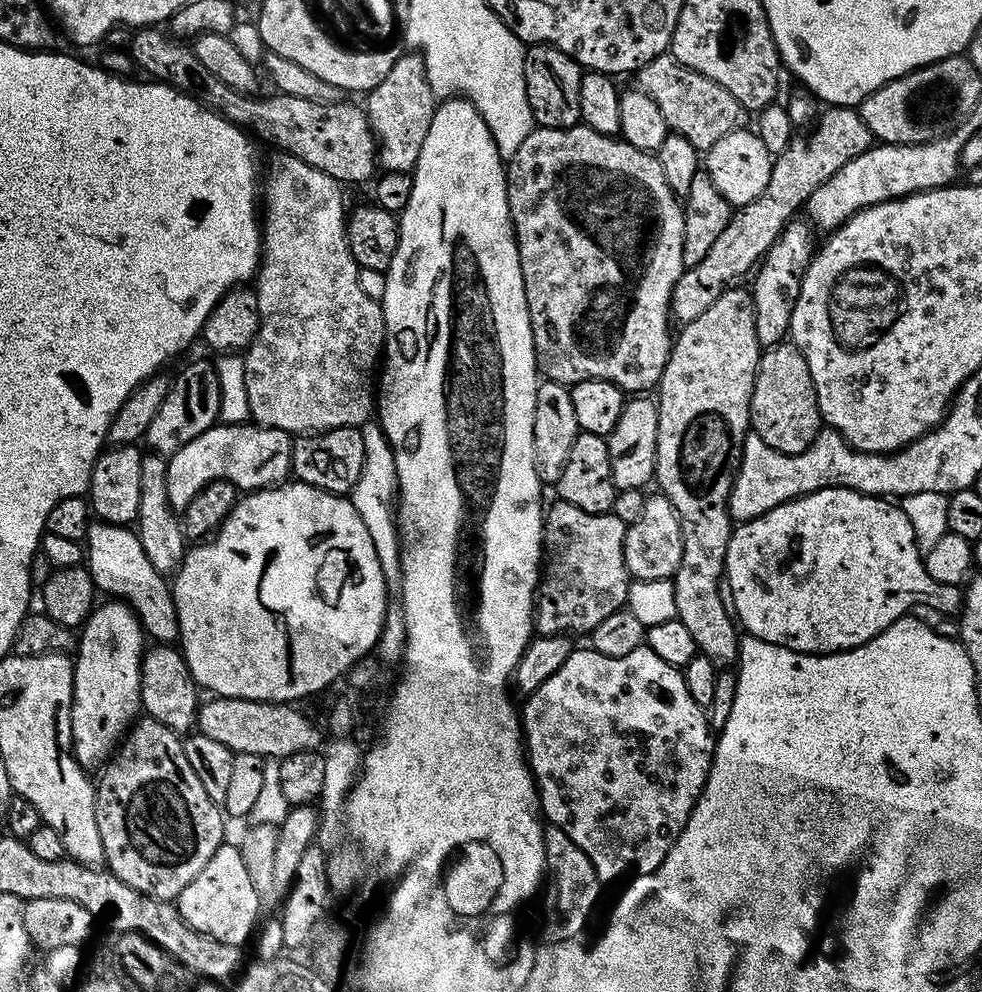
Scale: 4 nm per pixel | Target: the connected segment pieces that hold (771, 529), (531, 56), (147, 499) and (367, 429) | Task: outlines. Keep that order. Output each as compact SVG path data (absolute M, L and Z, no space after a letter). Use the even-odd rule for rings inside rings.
M823 488L800 496L796 500L787 500L784 504L774 506L774 510L766 510L766 514L755 516L753 520L737 523L732 530L732 537L724 559L723 579L728 580L731 593L734 594L735 619L745 633L762 642L770 642L774 646L789 648L795 652L845 652L851 648L870 642L878 634L896 623L912 604L912 600L928 600L930 607L941 617L955 617L960 611L962 592L955 584L940 584L924 568L924 557L916 545L914 526L910 526L910 518L900 509L899 503L888 498L868 496L864 492L855 492L849 488Z
M534 44L524 54L524 77L526 78L526 94L532 107L532 119L537 125L545 128L572 128L581 123L580 119L580 78L582 69L576 59L552 44ZM546 96L546 104L554 104L554 108L546 108L542 102Z
M148 450L142 455L142 494L138 498L134 531L140 537L142 549L154 570L163 574L175 573L184 559L186 537L181 517L168 501L168 462L159 452Z
M379 423L361 424L359 429L366 454L362 462L362 470L351 490L350 499L354 510L358 510L358 518L362 518L362 523L365 524L366 530L370 534L370 542L374 542L374 550L378 554L378 562L384 571L385 580L396 582L400 578L402 541L397 525L394 523L394 505L398 500L394 454Z

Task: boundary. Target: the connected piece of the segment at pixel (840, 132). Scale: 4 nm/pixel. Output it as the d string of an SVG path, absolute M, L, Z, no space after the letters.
M828 106L817 115L811 125L809 136L793 135L786 150L775 153L770 182L766 182L766 190L754 198L754 202L739 205L733 211L730 222L726 222L726 230L722 230L710 246L706 258L698 262L698 266L685 268L672 291L670 316L677 325L683 326L694 322L704 311L710 310L714 302L723 294L739 276L753 271L764 259L764 255L774 246L778 234L790 221L794 214L805 207L810 194L818 186L833 176L850 158L858 158L867 148L873 147L874 137L870 126L852 106Z

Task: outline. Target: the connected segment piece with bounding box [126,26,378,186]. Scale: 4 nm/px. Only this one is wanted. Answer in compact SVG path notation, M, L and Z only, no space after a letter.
M160 26L137 27L132 32L131 42L126 46L135 67L140 72L144 71L145 77L172 85L176 91L186 93L199 104L219 112L233 124L251 130L257 137L269 136L280 147L277 149L287 155L297 156L302 162L322 170L322 174L330 174L330 178L340 181L341 185L360 184L363 180L373 179L372 171L378 168L378 149L368 123L368 113L361 105L359 108L356 104L344 104L343 99L316 102L310 98L294 98L283 94L272 94L269 100L252 100L256 98L226 86L226 82L222 82L213 72L206 70L202 62L198 62L187 43L167 31L164 33L162 29Z

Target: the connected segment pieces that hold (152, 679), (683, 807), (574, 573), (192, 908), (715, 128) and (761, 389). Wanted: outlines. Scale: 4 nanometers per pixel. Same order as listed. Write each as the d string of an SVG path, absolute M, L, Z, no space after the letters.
M153 643L140 657L140 708L151 719L177 734L193 731L198 711L198 685L192 679L184 653L171 644Z
M591 646L577 647L570 654L570 658L566 658L566 662L562 662L562 666L558 666L558 670L554 670L554 674L550 674L550 678L546 678L546 682L542 682L542 686L538 686L538 690L534 690L534 694L527 697L523 704L524 751L528 769L532 771L532 778L536 782L538 808L543 819L551 827L562 830L562 834L566 834L566 838L570 838L570 842L574 842L574 846L578 846L578 850L582 850L582 854L590 858L602 882L620 879L623 881L625 878L650 874L658 870L666 854L670 854L678 834L682 834L696 800L704 792L704 784L708 781L708 772L712 768L714 732L708 727L705 709L701 708L698 702L694 702L694 698L690 698L690 690L686 690L683 671L670 662L663 661L647 646L630 650L630 654L622 654L622 658L610 658L606 654L598 654Z
M556 498L544 514L542 579L534 601L534 628L541 636L591 634L602 618L628 603L630 577L624 557L622 518L611 512L586 514Z
M225 842L218 846L218 850L214 850L210 862L206 862L206 866L198 870L194 882L190 882L186 890L182 890L174 903L182 918L190 926L194 926L194 930L210 934L210 938L218 938L218 942L244 946L251 936L253 939L261 919L260 896L261 889L250 882L250 874L242 863L239 847L235 843Z
M665 54L654 58L639 69L639 76L640 90L650 94L650 98L658 102L658 110L662 110L669 129L675 135L685 136L698 150L706 150L714 146L718 138L745 127L745 108L729 90L704 77L702 73L679 64L672 55Z
M781 342L773 348L761 351L750 398L750 428L755 435L762 438L762 442L766 442L766 446L782 454L802 454L802 450L809 448L822 430L818 398L814 394L814 382L810 378L810 366L806 366L806 358L802 358L795 344Z

